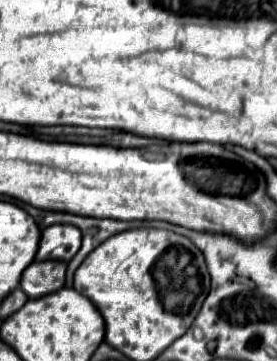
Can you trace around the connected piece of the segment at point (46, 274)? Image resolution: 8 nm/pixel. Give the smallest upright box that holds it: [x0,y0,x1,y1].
[20,262,66,298]

